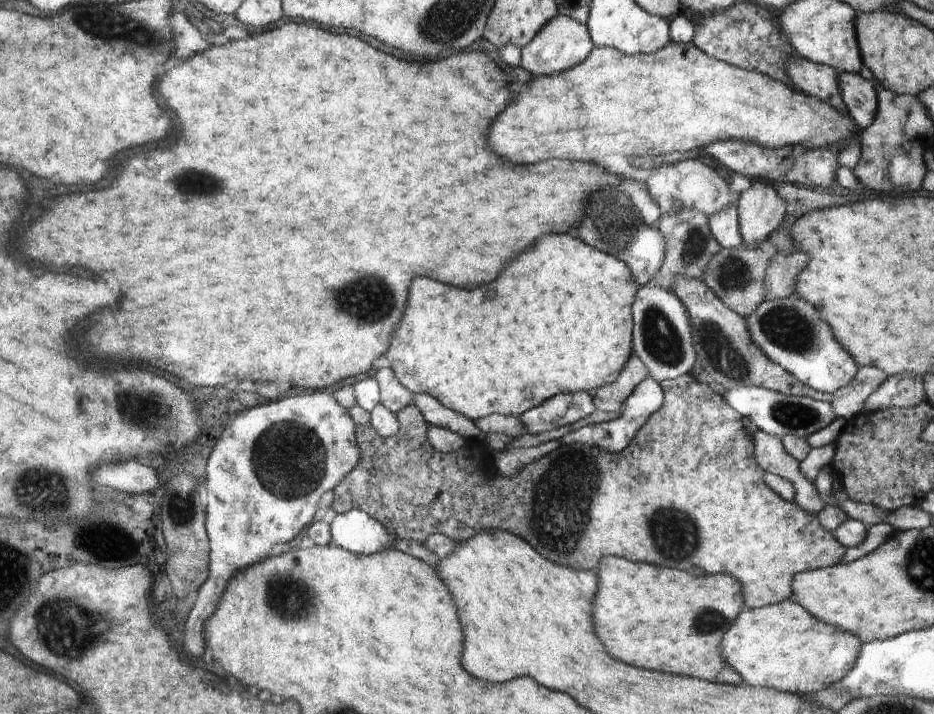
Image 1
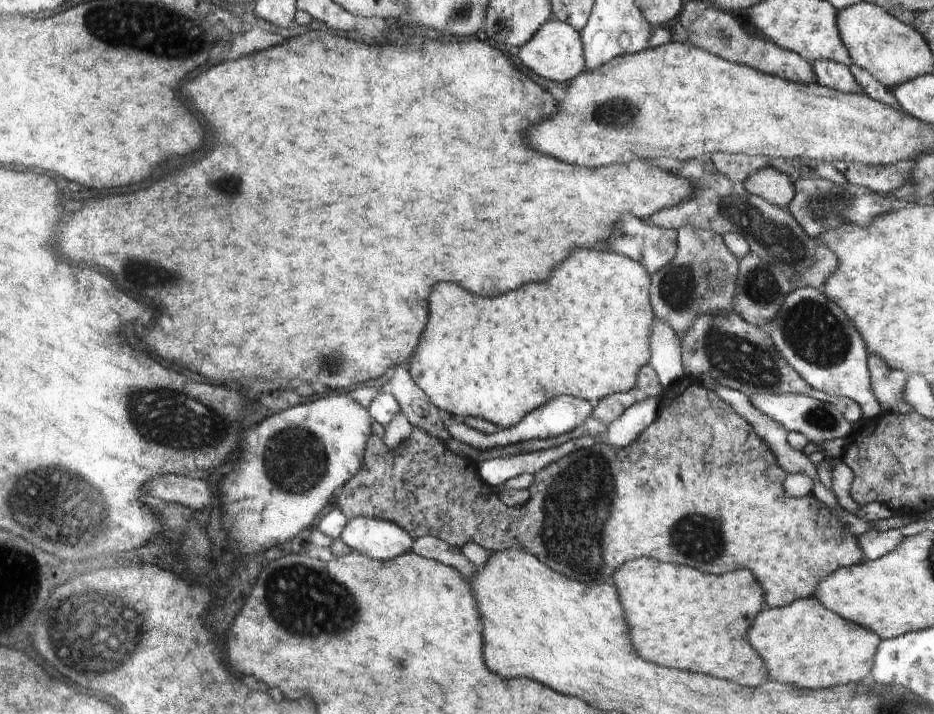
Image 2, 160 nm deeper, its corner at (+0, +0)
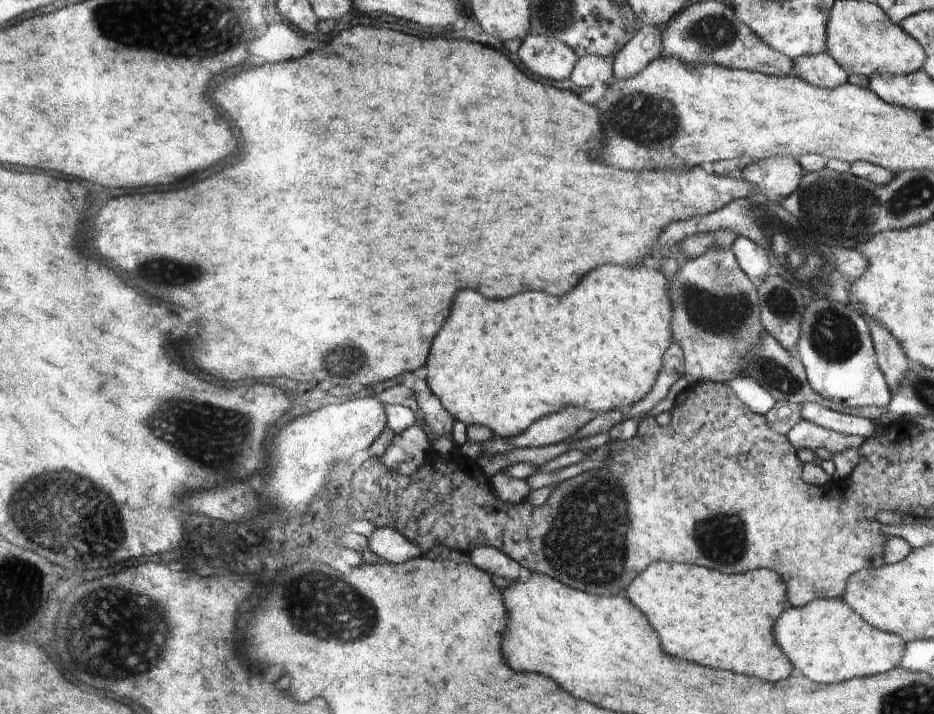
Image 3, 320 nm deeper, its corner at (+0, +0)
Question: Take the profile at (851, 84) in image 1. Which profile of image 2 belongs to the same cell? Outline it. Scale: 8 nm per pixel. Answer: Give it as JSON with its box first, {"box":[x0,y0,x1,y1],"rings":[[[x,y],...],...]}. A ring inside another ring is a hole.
{"box":[812,59,863,93],"rings":[[[820,59],[812,62],[812,66],[814,66],[814,72],[816,72],[818,84],[846,93],[863,92],[862,87],[858,85],[845,64]]]}

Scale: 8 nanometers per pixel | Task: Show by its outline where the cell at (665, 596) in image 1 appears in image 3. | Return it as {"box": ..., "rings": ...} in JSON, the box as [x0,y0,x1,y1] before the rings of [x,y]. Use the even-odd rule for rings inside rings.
{"box":[626,564,792,682],"rings":[[[650,564],[634,584],[626,590],[630,602],[638,604],[638,608],[646,614],[650,624],[658,636],[662,636],[662,646],[666,652],[678,658],[686,658],[690,662],[698,662],[710,668],[724,668],[730,672],[756,676],[770,682],[780,682],[790,676],[792,663],[786,653],[777,645],[774,627],[777,618],[789,606],[786,598],[788,590],[785,580],[772,570],[758,570],[748,574],[722,574],[716,570],[690,566],[690,564]]]}

